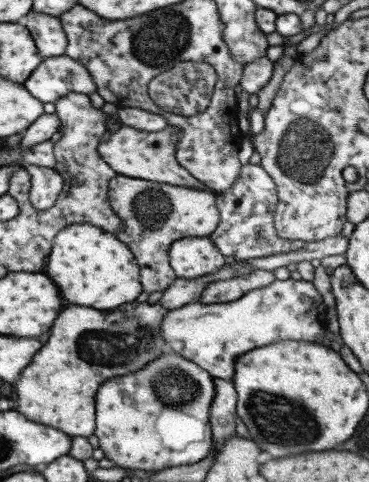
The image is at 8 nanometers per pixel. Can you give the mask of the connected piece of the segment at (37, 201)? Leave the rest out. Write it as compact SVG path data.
M28 165L31 176L29 201L38 212L51 208L63 189L63 178L53 168Z

